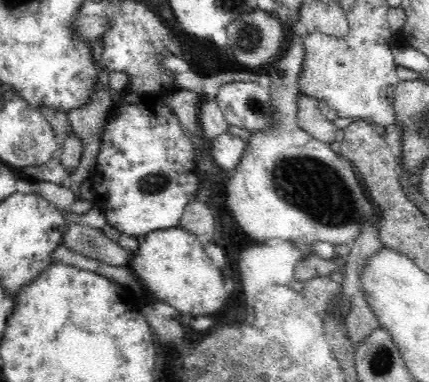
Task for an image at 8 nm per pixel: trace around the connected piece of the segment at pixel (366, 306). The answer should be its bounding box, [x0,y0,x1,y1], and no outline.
[345,294,379,348]

